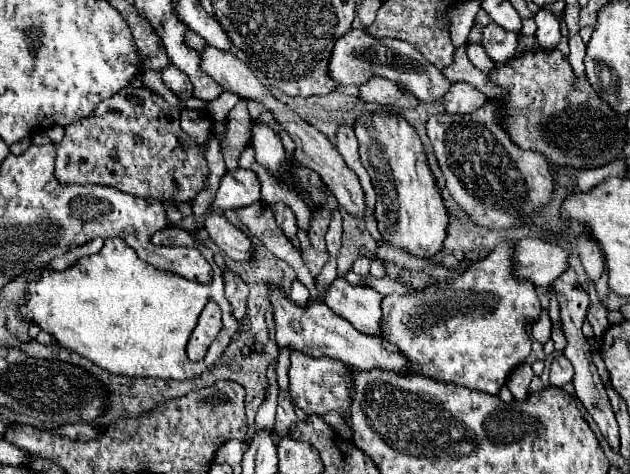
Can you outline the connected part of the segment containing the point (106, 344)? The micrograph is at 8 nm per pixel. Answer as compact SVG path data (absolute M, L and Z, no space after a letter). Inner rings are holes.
M171 226L153 234L155 246L195 246L213 266L213 282L199 284L153 268L141 260L123 240L105 240L101 252L79 260L63 272L45 270L41 278L29 282L27 298L21 304L25 320L51 332L59 344L89 358L97 366L127 376L151 376L165 380L187 380L201 376L213 366L229 346L239 322L233 318L223 292L223 272L213 260L211 248L183 228ZM213 300L223 310L223 328L199 362L187 358L187 342L197 326L205 304Z

